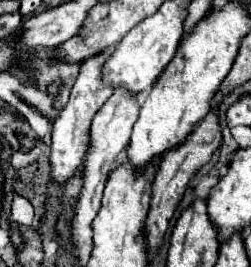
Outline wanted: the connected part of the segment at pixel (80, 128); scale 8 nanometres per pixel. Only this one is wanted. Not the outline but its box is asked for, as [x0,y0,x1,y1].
[50,49,112,185]

